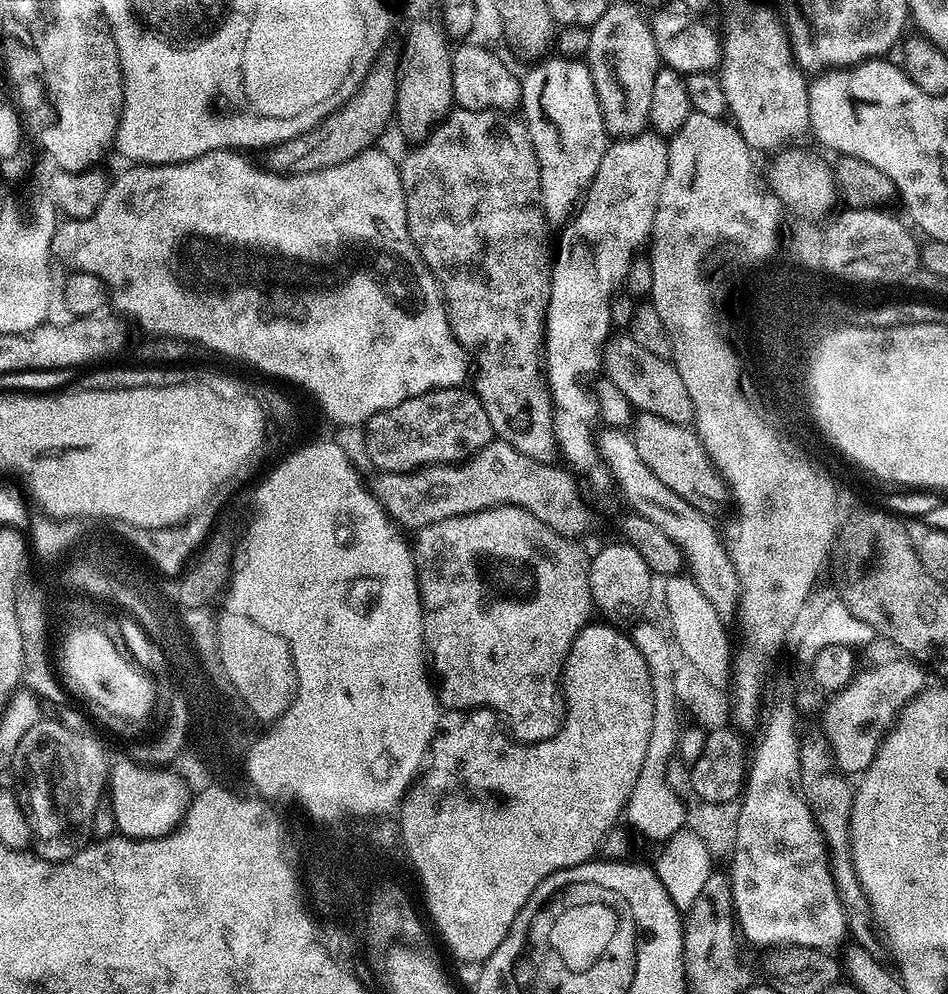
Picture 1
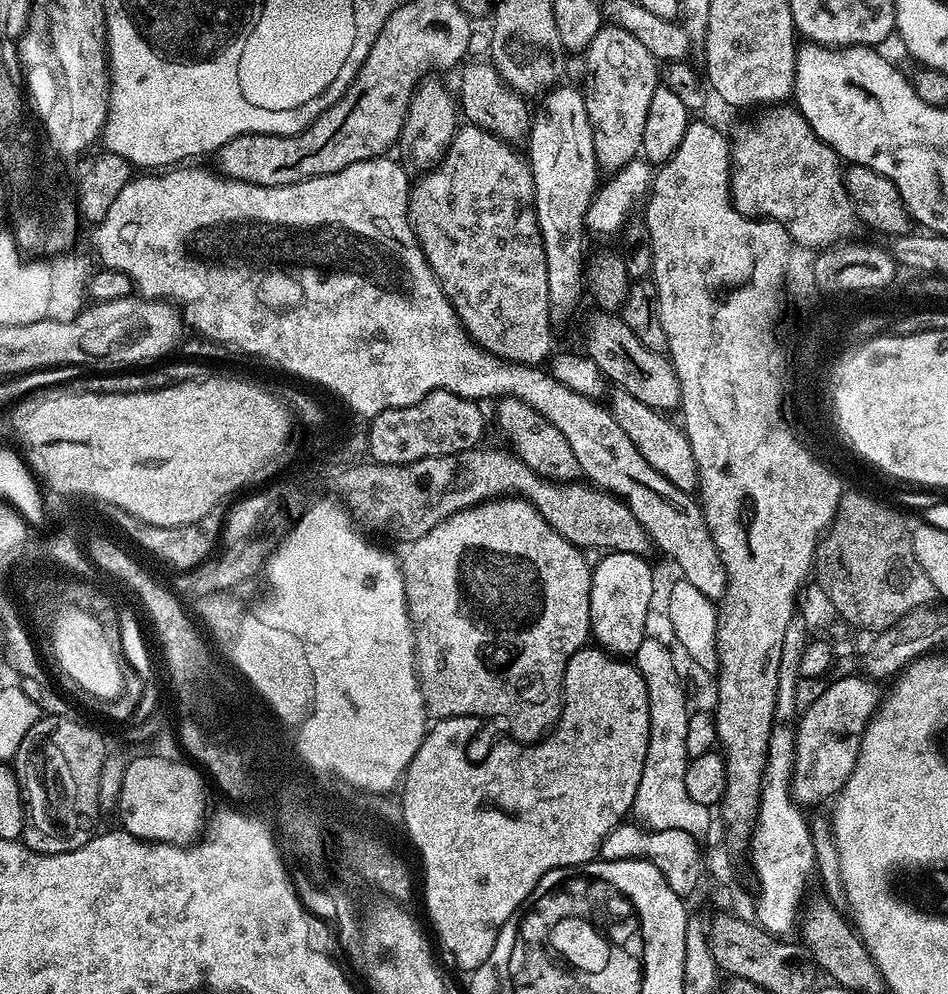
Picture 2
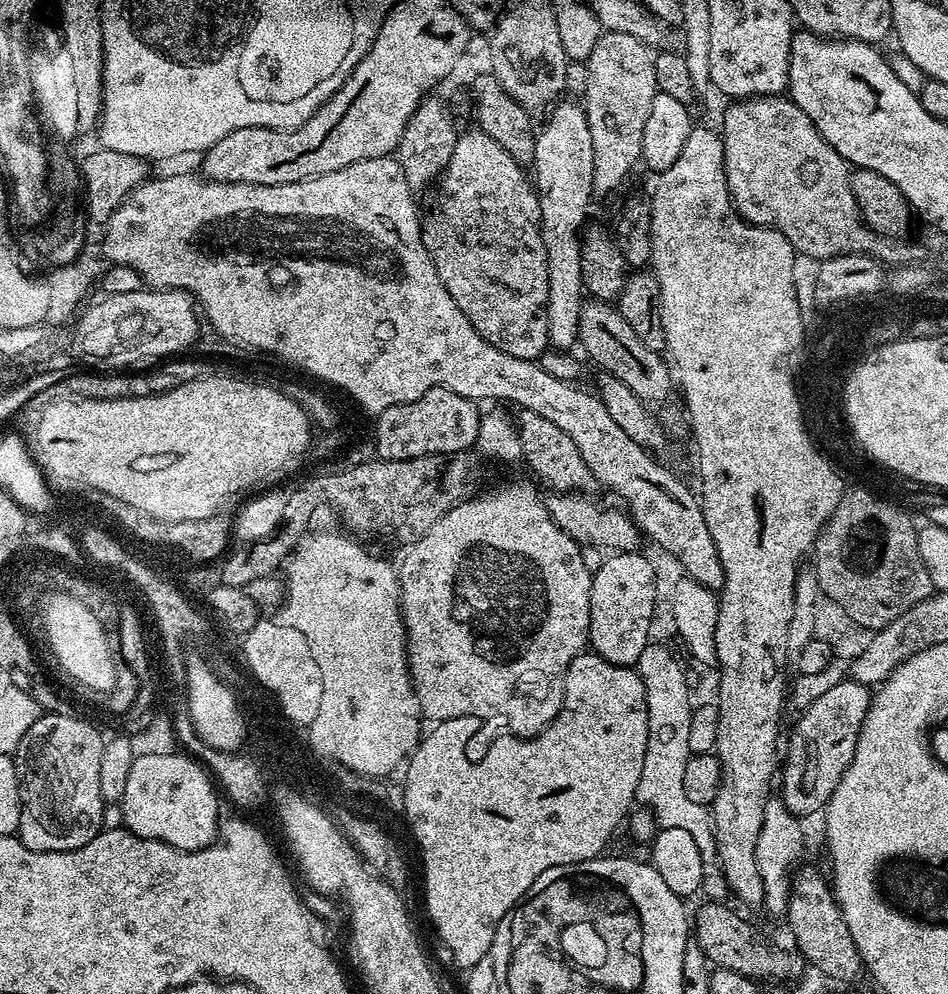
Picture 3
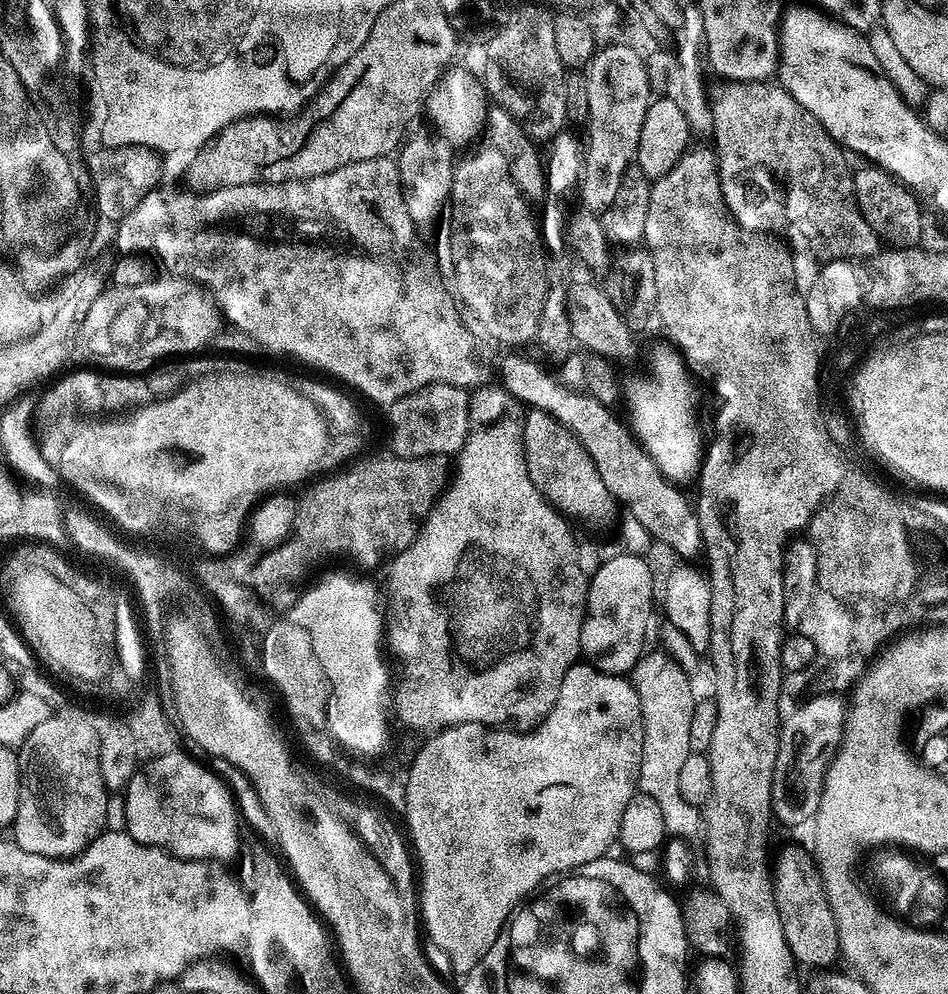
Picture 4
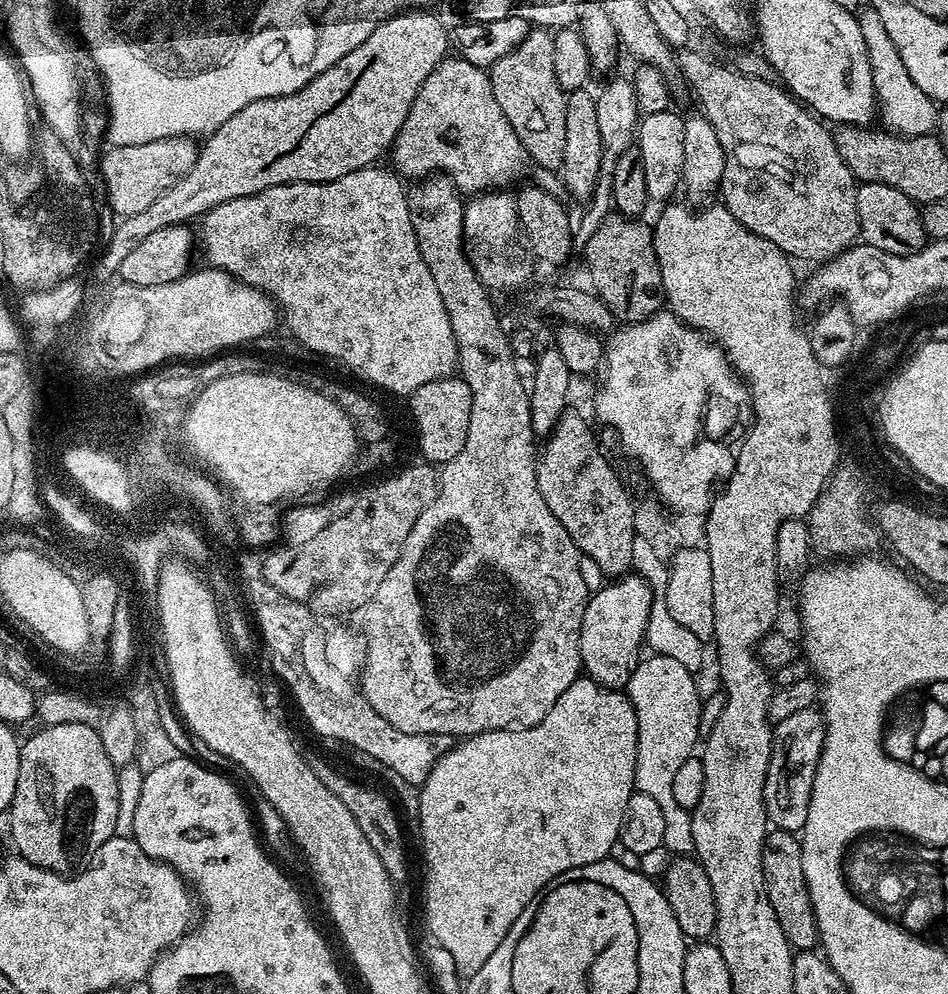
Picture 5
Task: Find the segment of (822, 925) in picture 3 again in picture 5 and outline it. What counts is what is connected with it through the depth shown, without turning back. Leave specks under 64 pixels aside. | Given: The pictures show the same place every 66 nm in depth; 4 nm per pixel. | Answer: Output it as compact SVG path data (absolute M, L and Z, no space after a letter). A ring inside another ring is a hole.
M769 831L762 850L762 874L766 882L766 894L774 914L778 914L778 926L786 934L789 944L796 950L812 950L817 947L816 915L806 886L806 874L802 870L801 837L794 832Z

